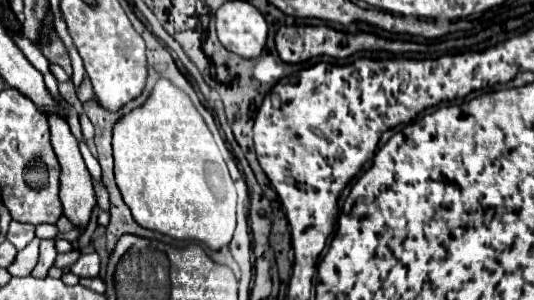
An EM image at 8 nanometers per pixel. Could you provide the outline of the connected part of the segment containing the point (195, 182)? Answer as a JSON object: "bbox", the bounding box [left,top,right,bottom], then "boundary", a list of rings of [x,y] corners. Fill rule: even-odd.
{"bbox":[112,77,236,249],"boundary":[[[160,77],[144,105],[120,117],[112,131],[116,185],[138,225],[156,229],[176,239],[196,239],[210,249],[230,243],[236,227],[236,187],[222,153],[190,97],[170,79]]]}

